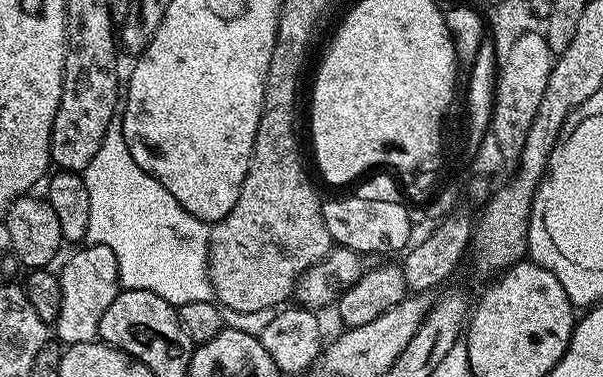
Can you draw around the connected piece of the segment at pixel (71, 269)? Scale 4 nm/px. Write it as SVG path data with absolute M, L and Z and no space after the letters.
M87 243L74 250L70 261L63 266L62 272L57 273L57 277L60 284L60 312L52 325L53 335L66 346L98 340L100 318L104 318L104 310L112 306L112 298L116 298L120 291L116 254L112 254L112 250L103 244Z

